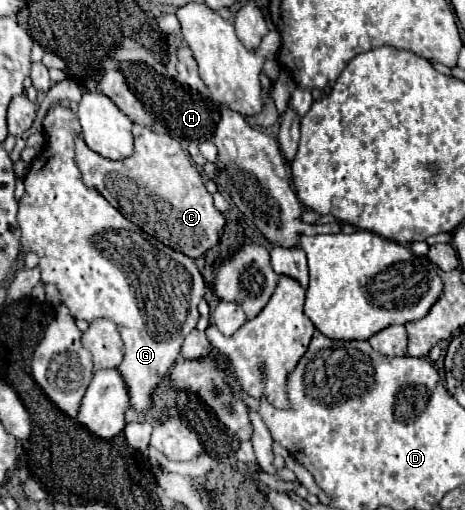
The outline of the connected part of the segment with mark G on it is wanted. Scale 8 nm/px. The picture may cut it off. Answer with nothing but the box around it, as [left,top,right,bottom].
[17,109,205,413]

